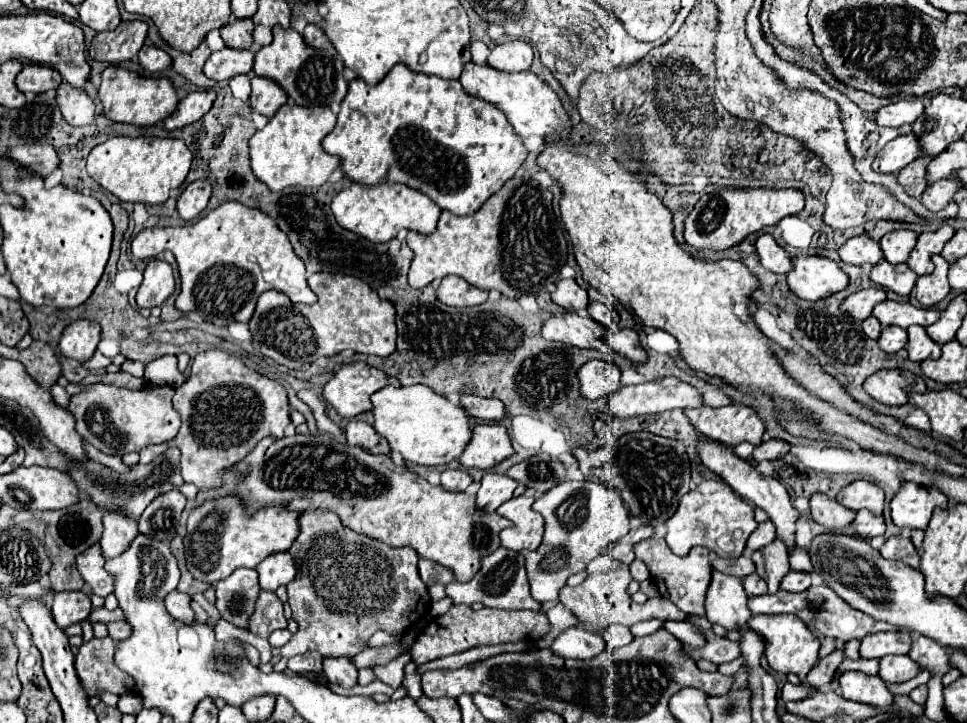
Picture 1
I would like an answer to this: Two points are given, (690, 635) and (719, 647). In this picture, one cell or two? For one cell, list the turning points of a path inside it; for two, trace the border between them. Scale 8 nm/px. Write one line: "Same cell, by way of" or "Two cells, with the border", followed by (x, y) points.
Two cells, with the border (681, 643), (689, 644), (693, 647), (701, 647), (701, 645), (704, 645), (705, 640), (704, 637), (699, 633), (699, 629)

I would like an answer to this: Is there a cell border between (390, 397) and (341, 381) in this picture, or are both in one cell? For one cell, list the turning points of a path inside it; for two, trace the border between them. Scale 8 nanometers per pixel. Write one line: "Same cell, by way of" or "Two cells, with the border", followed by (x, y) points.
Two cells, with the border (372, 411), (371, 397), (376, 392), (389, 385), (393, 387), (400, 387), (401, 385)

